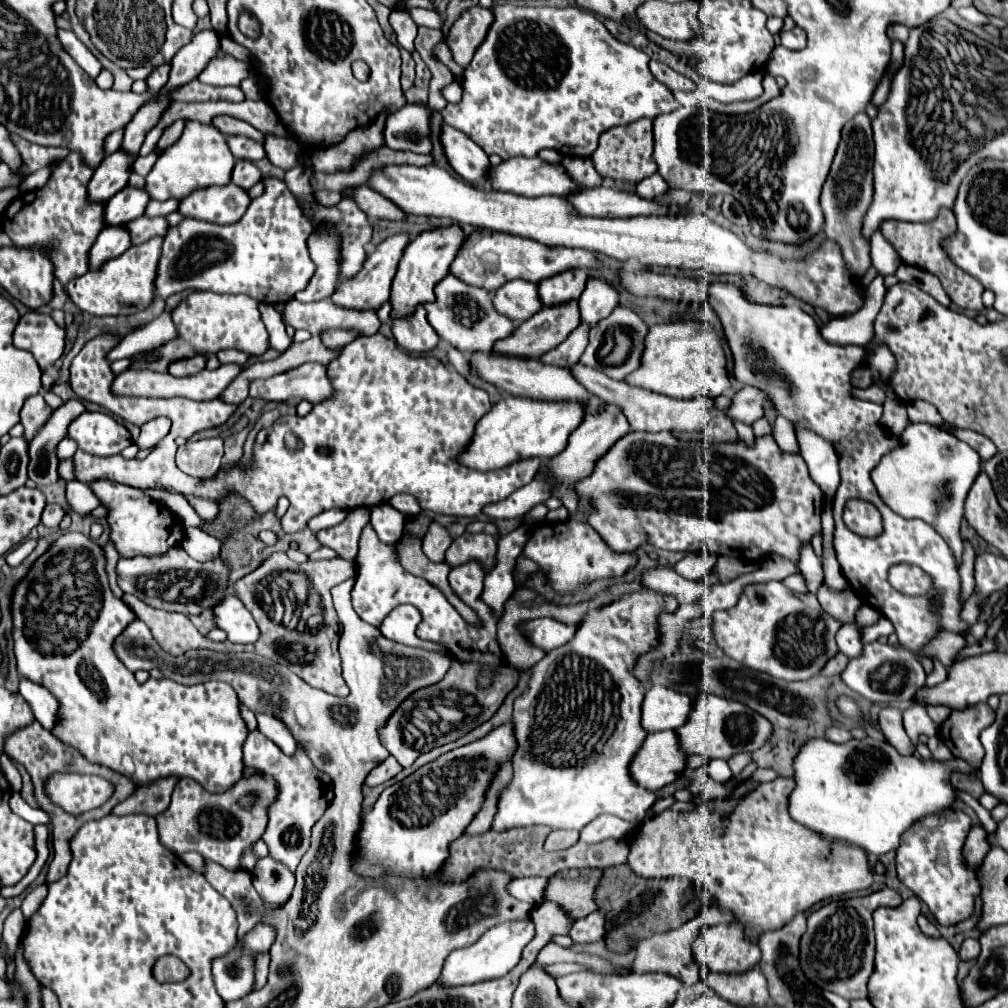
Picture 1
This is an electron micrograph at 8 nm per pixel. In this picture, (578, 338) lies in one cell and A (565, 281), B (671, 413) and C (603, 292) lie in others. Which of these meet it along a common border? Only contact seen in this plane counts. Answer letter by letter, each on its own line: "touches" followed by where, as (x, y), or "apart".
A: apart
B: touches (571, 364)
C: touches (586, 323)

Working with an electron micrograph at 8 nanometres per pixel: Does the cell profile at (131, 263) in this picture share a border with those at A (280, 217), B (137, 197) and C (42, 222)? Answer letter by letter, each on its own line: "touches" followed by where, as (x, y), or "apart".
A: touches (156, 267)
B: apart
C: touches (76, 276)

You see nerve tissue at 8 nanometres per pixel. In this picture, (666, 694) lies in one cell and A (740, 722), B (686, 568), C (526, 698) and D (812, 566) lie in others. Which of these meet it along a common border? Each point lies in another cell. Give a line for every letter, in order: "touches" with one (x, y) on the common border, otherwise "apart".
A: touches (689, 717)
B: apart
C: touches (640, 712)
D: apart

